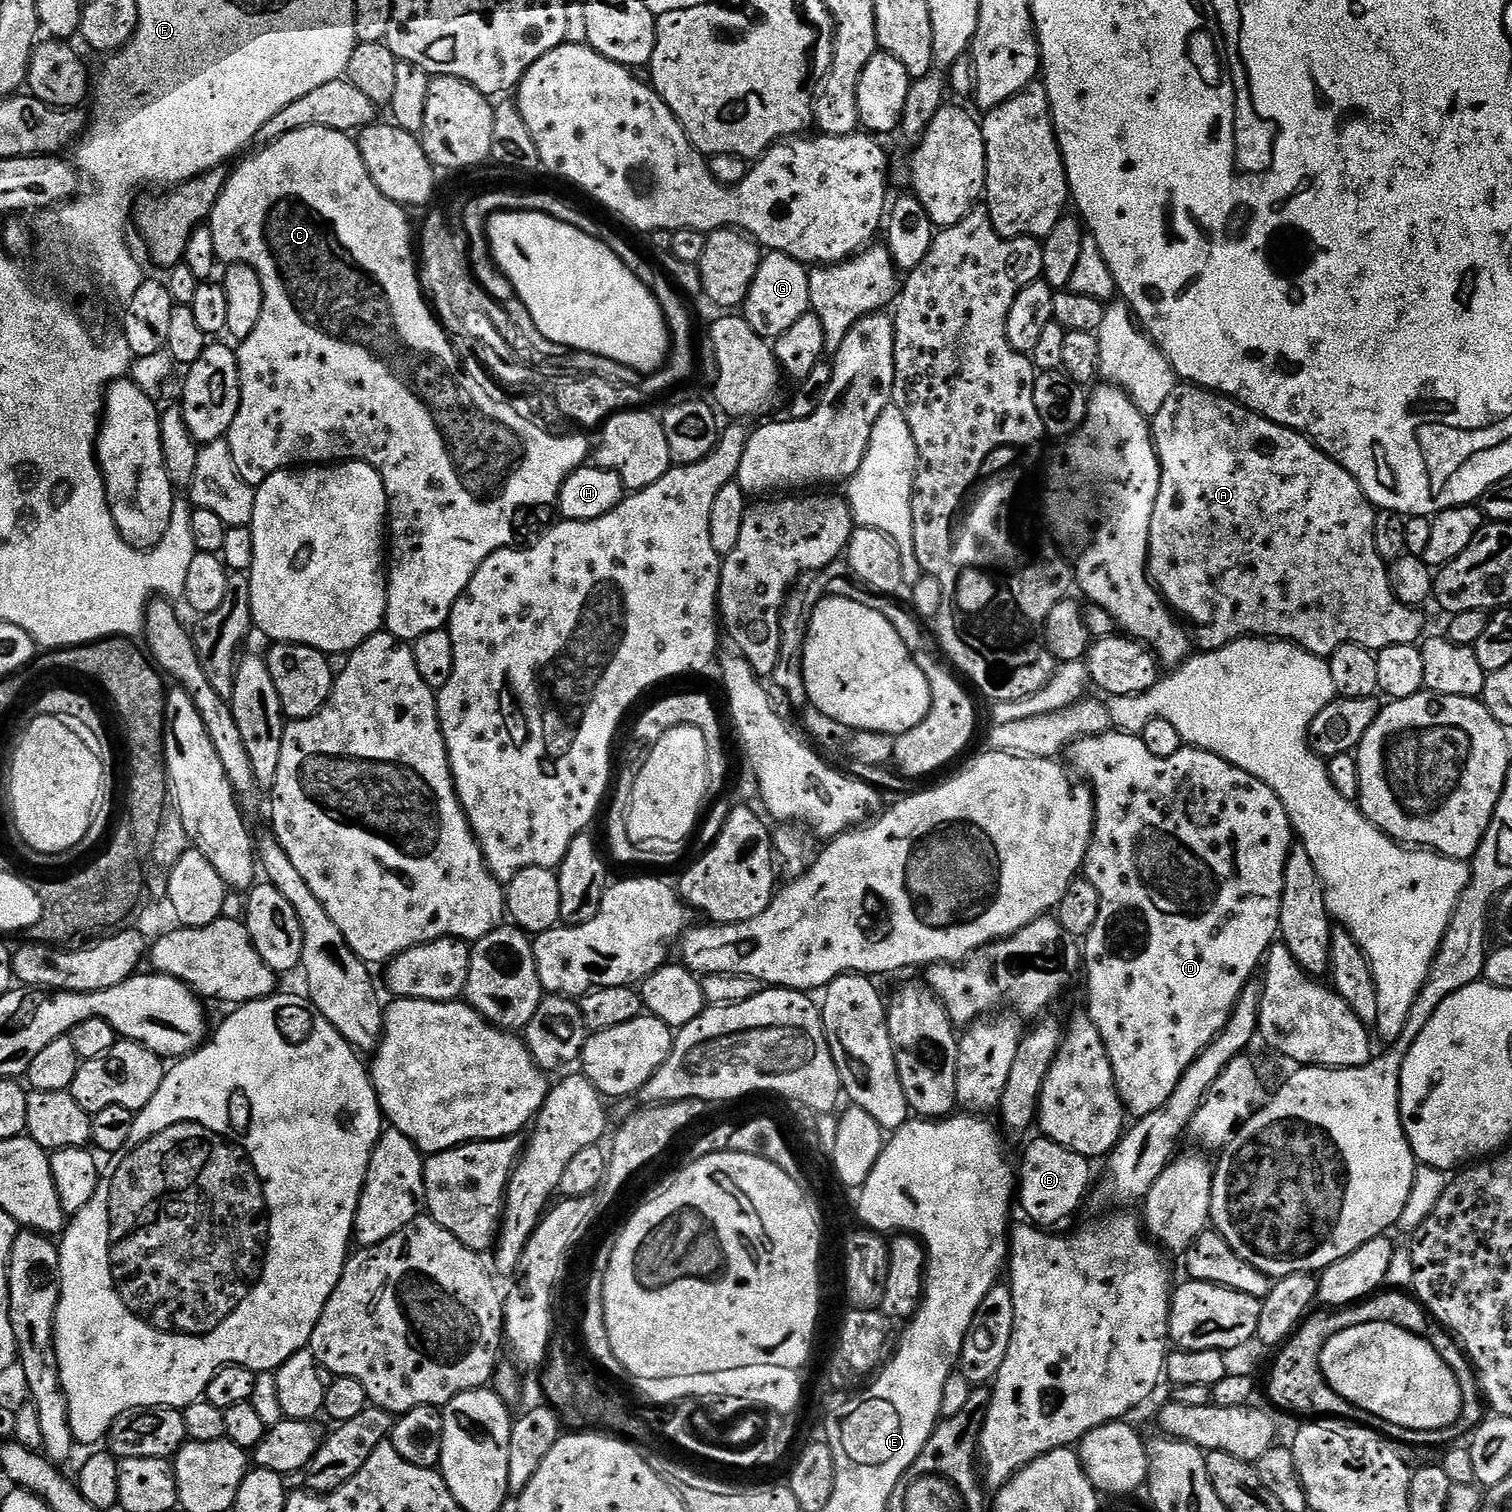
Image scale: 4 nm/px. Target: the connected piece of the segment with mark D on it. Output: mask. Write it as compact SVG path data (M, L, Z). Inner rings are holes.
M1115 730L1078 740L1071 745L1071 752L1071 767L1076 767L1082 775L1089 776L1084 778L1090 781L1096 801L1096 824L1092 828L1092 841L1082 872L1087 880L1094 882L1098 898L1102 898L1098 922L1094 922L1094 930L1090 930L1082 944L1082 968L1086 976L1088 972L1086 1014L1092 1019L1094 1026L1098 1026L1098 1034L1102 1034L1120 1100L1131 1115L1133 1112L1133 1117L1139 1118L1162 1108L1170 1094L1174 1094L1174 1086L1178 1086L1190 1062L1194 1062L1194 1058L1198 1058L1198 1054L1202 1054L1202 1050L1206 1050L1206 1046L1210 1046L1226 1026L1242 990L1257 975L1269 948L1277 939L1286 858L1292 852L1294 833L1278 794L1274 794L1274 790L1266 786L1266 782L1258 782L1258 778L1218 758L1218 754L1185 746L1178 750L1178 754L1170 754L1170 758L1158 758L1150 754L1150 750L1146 750L1146 742L1139 735Z

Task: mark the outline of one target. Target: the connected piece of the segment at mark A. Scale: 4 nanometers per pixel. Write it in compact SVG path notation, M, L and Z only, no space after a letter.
M1187 382L1177 383L1170 398L1166 398L1162 410L1151 417L1150 427L1160 459L1160 493L1152 519L1150 572L1156 587L1160 589L1160 595L1167 600L1168 607L1179 613L1194 629L1195 643L1203 651L1213 652L1235 640L1259 636L1287 640L1290 644L1299 644L1316 656L1327 658L1343 644L1357 644L1378 653L1386 646L1416 644L1425 635L1423 611L1411 608L1397 598L1392 589L1389 565L1384 563L1374 546L1377 509L1366 498L1356 479L1337 460L1331 460L1322 449L1317 448L1308 437L1267 420L1265 416L1245 408L1238 400Z

